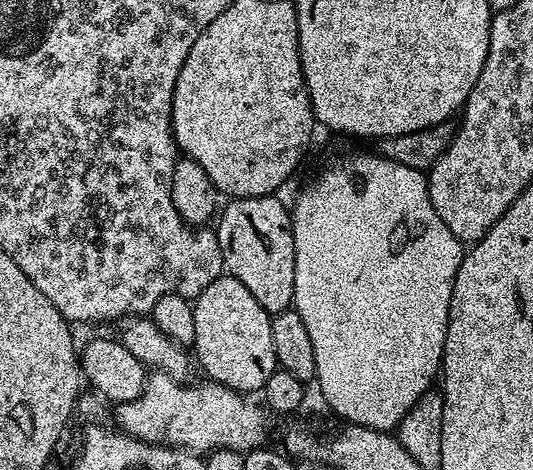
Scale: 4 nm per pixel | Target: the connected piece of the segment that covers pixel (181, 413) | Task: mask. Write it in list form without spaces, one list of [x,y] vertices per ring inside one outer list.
[[[153,371],[147,377],[142,394],[115,409],[115,423],[135,440],[145,440],[148,444],[163,444],[169,448],[183,448],[197,454],[217,452],[219,448],[229,448],[247,454],[269,443],[270,416],[259,403],[256,405],[252,401],[255,399],[215,382],[203,382],[204,384],[200,385],[192,383],[175,380],[173,376],[167,376],[164,372]]]

